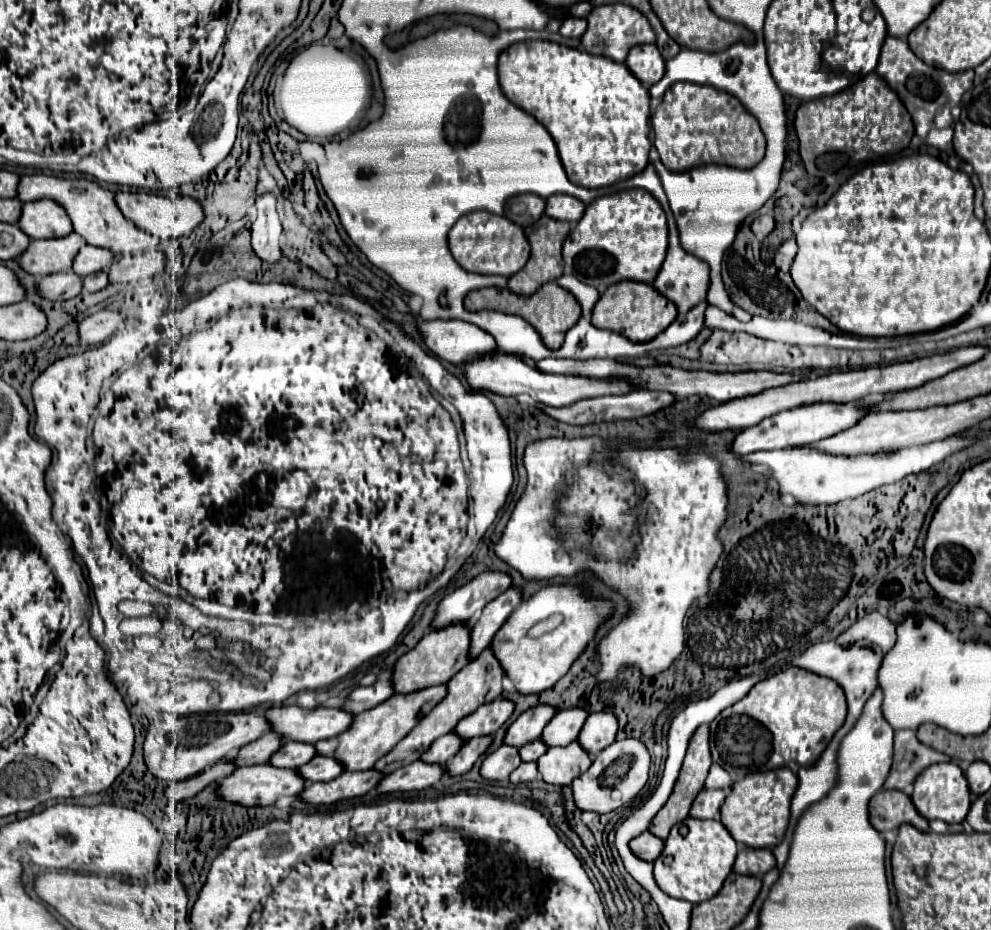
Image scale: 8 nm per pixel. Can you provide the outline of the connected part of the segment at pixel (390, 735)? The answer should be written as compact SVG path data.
M434 685L434 687L424 687L414 693L396 693L394 697L386 699L382 705L376 705L374 709L366 709L354 717L354 725L346 731L340 733L338 737L318 741L316 749L318 753L326 757L336 757L346 765L346 771L364 771L372 769L378 759L382 759L398 741L402 741L418 723L418 719L426 713L430 713L442 697L446 697L448 685Z

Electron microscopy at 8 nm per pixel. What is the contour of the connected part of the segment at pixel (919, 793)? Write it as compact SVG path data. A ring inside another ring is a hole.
M956 763L930 765L930 769L924 769L916 777L912 801L914 801L916 809L922 815L926 815L928 821L942 819L944 823L962 823L968 809L970 809L970 791L968 791L968 785L966 785L964 771Z

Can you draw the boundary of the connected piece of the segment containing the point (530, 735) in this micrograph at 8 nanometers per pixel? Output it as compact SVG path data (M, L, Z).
M538 703L530 709L526 709L508 729L504 743L510 743L514 747L522 747L524 743L536 741L540 739L544 727L548 725L548 721L556 715L558 709L554 709L552 705L546 703Z

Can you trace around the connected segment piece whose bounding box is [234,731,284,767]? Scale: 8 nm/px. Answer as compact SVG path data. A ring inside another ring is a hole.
M270 731L266 735L262 735L258 741L252 741L250 745L242 747L236 755L236 765L244 767L244 765L258 765L258 763L268 763L270 757L284 745L282 735L278 737L276 731Z

